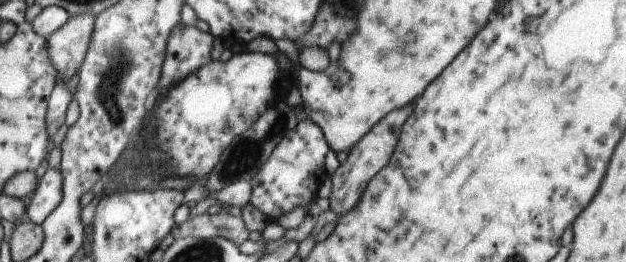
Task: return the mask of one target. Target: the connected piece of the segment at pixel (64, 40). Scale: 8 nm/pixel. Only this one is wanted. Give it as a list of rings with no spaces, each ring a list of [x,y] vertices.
[[[95,16],[70,17],[47,39],[47,53],[56,69],[56,82],[67,83],[79,71],[94,28]]]

